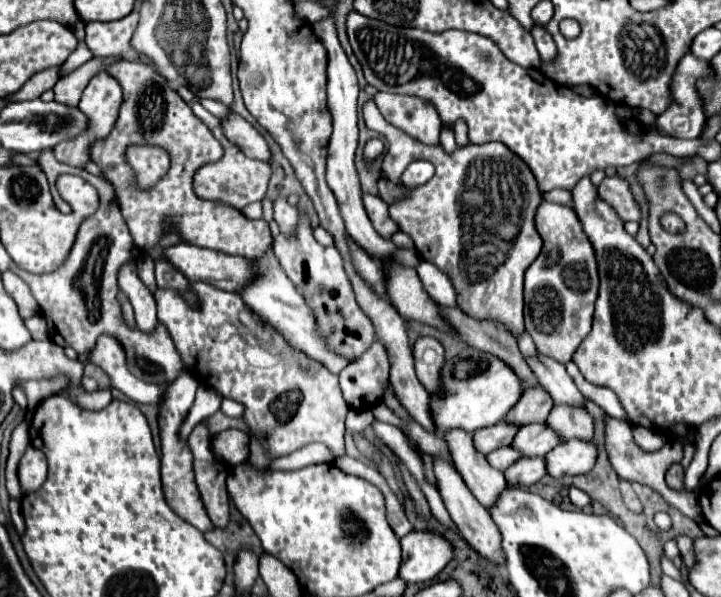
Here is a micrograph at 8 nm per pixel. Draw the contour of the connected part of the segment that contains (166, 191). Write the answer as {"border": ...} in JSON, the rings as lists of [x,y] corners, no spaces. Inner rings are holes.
{"border":[[[120,60],[110,64],[106,72],[120,82],[124,90],[124,102],[110,136],[90,144],[90,160],[96,162],[104,176],[116,186],[120,208],[134,244],[142,250],[150,250],[172,226],[176,226],[182,240],[194,246],[244,256],[248,260],[262,256],[262,252],[272,246],[272,236],[266,220],[250,220],[236,208],[214,204],[214,200],[202,200],[192,188],[196,170],[206,162],[220,160],[224,154],[220,142],[212,136],[208,126],[194,116],[190,106],[168,86],[160,74],[156,74],[152,66],[124,66]],[[130,144],[154,144],[170,152],[172,166],[150,192],[132,188],[132,168],[124,158],[124,150]]]}

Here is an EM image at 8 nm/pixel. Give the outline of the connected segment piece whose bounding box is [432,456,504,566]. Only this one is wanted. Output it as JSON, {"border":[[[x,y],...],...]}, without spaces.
{"border":[[[432,456],[432,464],[434,464],[434,476],[436,476],[436,484],[438,484],[438,492],[442,496],[442,502],[446,506],[446,510],[450,512],[450,518],[454,520],[454,524],[458,526],[458,530],[462,532],[462,536],[488,560],[504,566],[504,552],[502,552],[502,540],[500,540],[500,532],[494,526],[494,520],[490,518],[490,514],[486,512],[486,508],[482,508],[482,504],[474,498],[474,494],[466,488],[462,476],[458,474],[458,470],[454,468],[452,462],[448,462],[442,456]]]}

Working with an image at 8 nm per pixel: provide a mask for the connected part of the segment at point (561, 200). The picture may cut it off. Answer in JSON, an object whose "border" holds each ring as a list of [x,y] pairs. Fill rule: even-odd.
{"border":[[[550,190],[550,192],[544,192],[544,200],[546,202],[556,202],[556,204],[570,204],[572,202],[572,194],[570,190]]]}

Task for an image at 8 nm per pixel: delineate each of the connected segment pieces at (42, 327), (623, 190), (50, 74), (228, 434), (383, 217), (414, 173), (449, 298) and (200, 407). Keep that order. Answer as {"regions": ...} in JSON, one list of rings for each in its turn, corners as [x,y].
{"regions":[[[[34,316],[26,320],[26,328],[30,330],[34,340],[46,340],[48,338],[48,324],[44,320],[44,316]]],[[[606,176],[600,186],[598,186],[598,194],[602,200],[606,200],[618,214],[624,222],[628,220],[634,220],[634,222],[640,222],[640,206],[630,190],[630,184],[626,178],[622,176]]],[[[60,66],[60,68],[46,68],[46,70],[38,72],[28,84],[24,84],[24,86],[16,92],[16,96],[8,96],[8,100],[18,102],[18,100],[40,98],[42,92],[50,90],[50,88],[56,84],[56,80],[60,78],[60,72],[62,72],[62,66]]],[[[224,430],[214,436],[212,448],[216,456],[230,466],[242,464],[242,456],[248,456],[248,434],[242,430]]],[[[363,193],[363,204],[368,218],[372,222],[372,226],[376,228],[376,232],[380,236],[386,236],[386,240],[390,240],[394,236],[394,232],[398,232],[398,224],[394,224],[394,220],[390,220],[388,216],[388,204],[380,198],[372,194]]],[[[418,160],[418,162],[412,162],[404,174],[402,174],[402,184],[404,186],[420,186],[420,184],[426,184],[430,178],[434,176],[434,166],[428,162],[428,160]]],[[[422,261],[416,268],[426,292],[430,298],[436,300],[440,306],[456,306],[456,292],[454,284],[450,284],[450,276],[446,276],[442,270],[434,268],[430,262]]],[[[200,384],[194,404],[180,428],[180,436],[188,436],[196,424],[217,412],[222,399],[223,397],[215,389]]]]}

